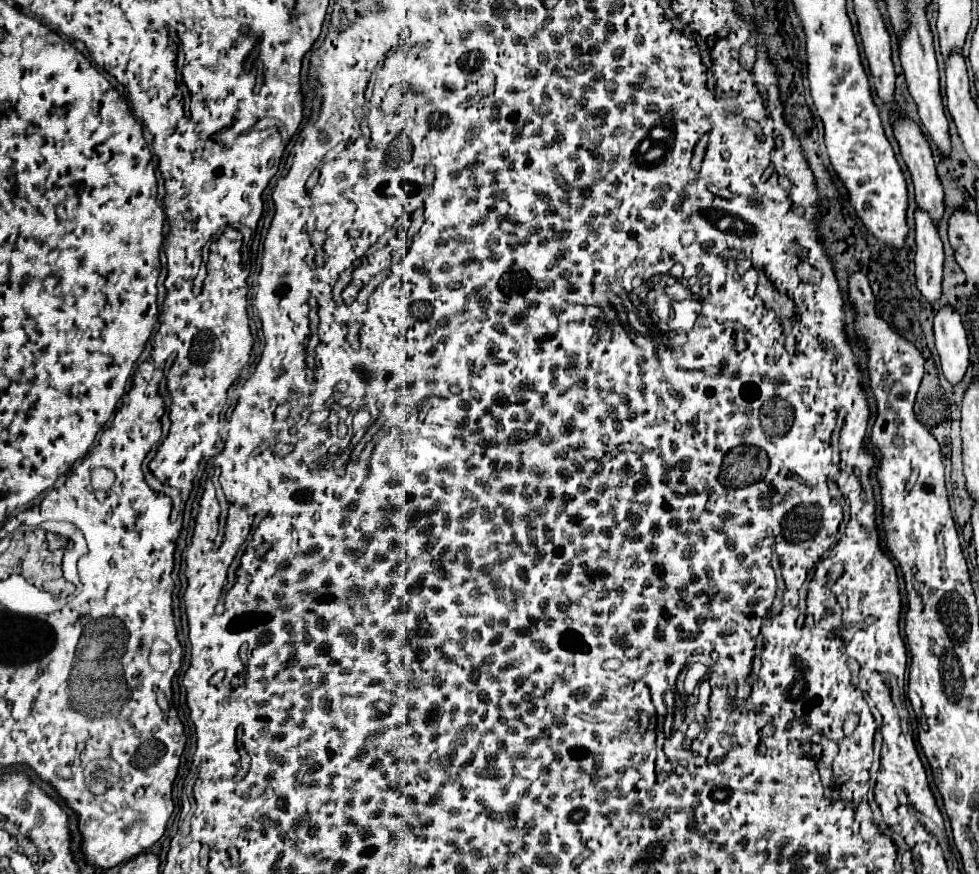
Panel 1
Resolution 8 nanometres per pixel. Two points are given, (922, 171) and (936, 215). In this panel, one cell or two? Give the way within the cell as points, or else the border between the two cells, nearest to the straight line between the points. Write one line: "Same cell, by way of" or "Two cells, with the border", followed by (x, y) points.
Same cell, by way of (935, 193)

